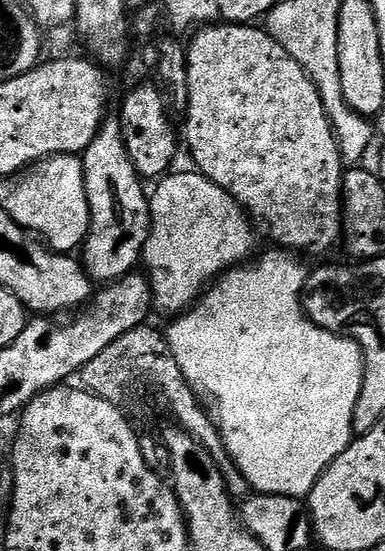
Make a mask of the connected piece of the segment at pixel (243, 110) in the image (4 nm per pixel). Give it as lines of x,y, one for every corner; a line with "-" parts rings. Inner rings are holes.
213,24
197,29
191,35
192,43
189,41
186,46
188,56
188,113
183,119
182,138
188,141
188,150
192,153
192,158
196,161
195,169
204,174
218,188
222,188
235,202
244,209
249,218
268,226
268,238
277,247
283,248
288,252
299,252
304,254
324,254
327,250
332,250
336,246
336,241
341,241
342,231
344,230
344,172
345,163
340,157
340,149
336,143
336,133
332,130
330,120
326,116
326,108
322,104
322,96
318,88
310,80
310,76
274,40
268,35
267,29
261,28
256,24
241,24
229,26
227,24

